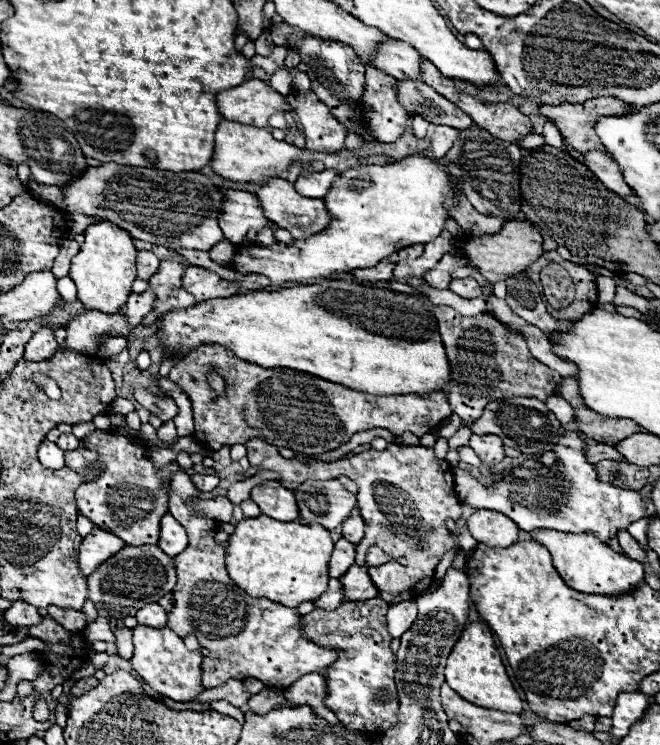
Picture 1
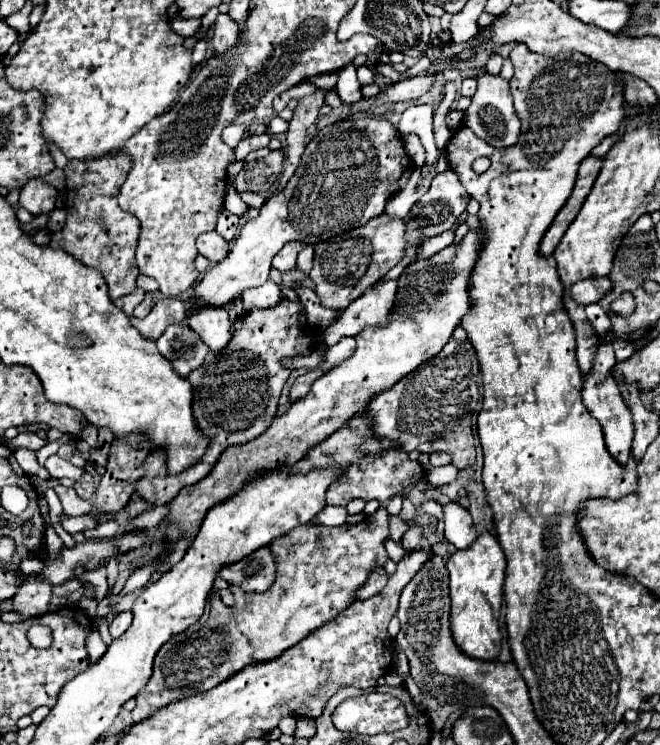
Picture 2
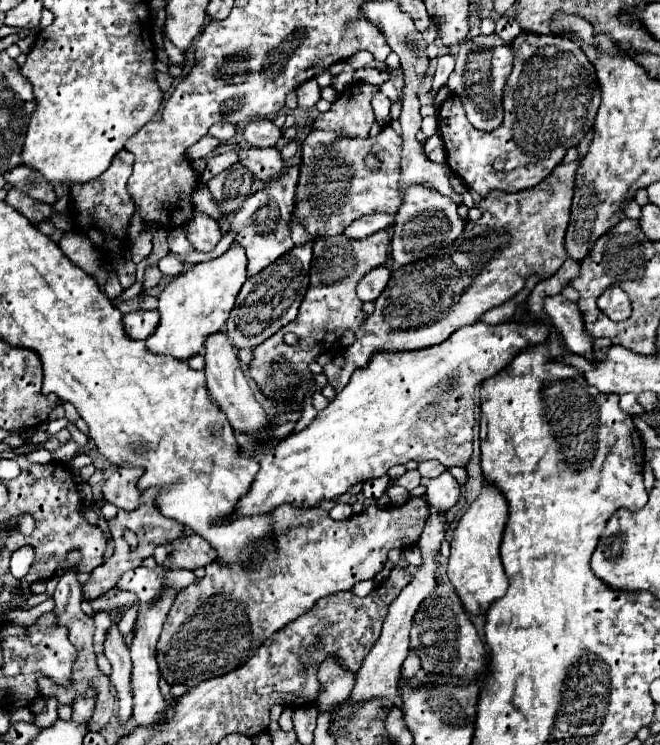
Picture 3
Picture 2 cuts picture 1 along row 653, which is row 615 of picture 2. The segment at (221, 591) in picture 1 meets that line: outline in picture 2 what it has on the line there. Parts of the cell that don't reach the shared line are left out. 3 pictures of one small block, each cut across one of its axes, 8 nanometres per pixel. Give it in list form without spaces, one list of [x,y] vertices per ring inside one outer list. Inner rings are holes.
[[[378,508],[358,524],[344,524],[328,528],[322,524],[304,524],[278,536],[270,544],[276,562],[274,584],[262,594],[246,594],[231,585],[234,606],[226,606],[220,596],[212,598],[208,620],[202,628],[190,628],[162,646],[154,660],[154,672],[148,684],[136,696],[132,720],[140,722],[150,718],[158,708],[206,692],[224,682],[244,666],[254,662],[272,660],[278,652],[288,650],[294,642],[302,640],[310,630],[316,630],[334,614],[340,614],[354,602],[356,590],[368,580],[374,568],[384,566],[388,560],[384,542],[388,538],[388,512]]]

